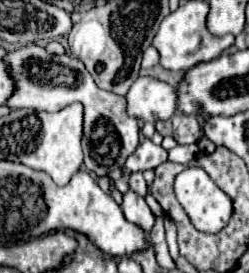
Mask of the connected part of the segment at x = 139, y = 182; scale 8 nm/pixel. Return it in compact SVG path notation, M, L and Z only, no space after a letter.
M131 173L129 177L129 189L141 197L147 195L147 183L143 179L143 173Z

